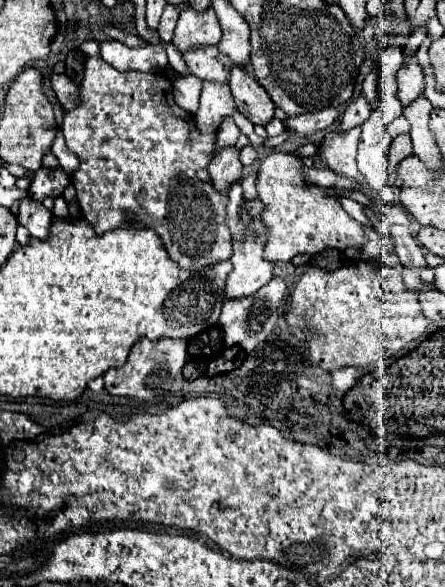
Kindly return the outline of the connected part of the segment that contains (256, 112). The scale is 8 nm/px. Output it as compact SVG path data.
M235 65L229 73L229 87L237 109L255 125L265 125L273 119L273 101L267 91L249 75L245 67Z

